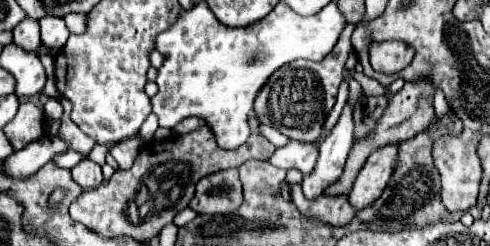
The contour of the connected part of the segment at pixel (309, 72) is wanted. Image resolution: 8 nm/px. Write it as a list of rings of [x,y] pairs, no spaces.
[[[348,23],[340,33],[340,39],[334,45],[334,49],[322,61],[298,59],[274,71],[270,79],[264,83],[264,87],[258,91],[254,101],[254,111],[258,121],[278,129],[290,139],[298,139],[298,141],[318,139],[322,135],[324,119],[332,109],[332,105],[336,103],[338,85],[344,79],[344,63],[348,59],[348,53],[352,51],[350,45],[352,31],[354,31],[354,23]]]

